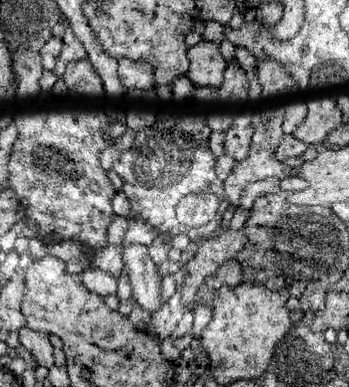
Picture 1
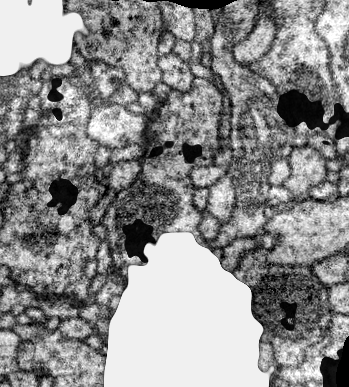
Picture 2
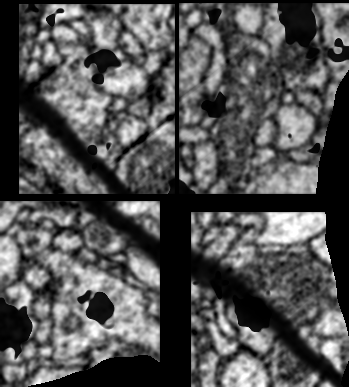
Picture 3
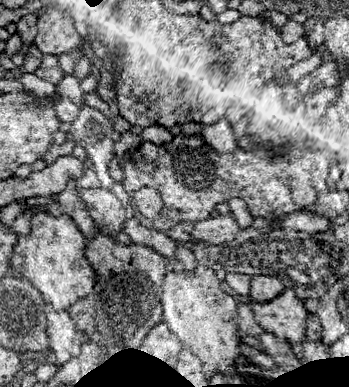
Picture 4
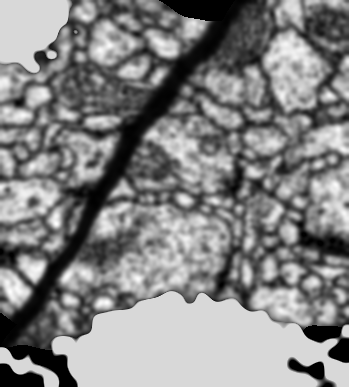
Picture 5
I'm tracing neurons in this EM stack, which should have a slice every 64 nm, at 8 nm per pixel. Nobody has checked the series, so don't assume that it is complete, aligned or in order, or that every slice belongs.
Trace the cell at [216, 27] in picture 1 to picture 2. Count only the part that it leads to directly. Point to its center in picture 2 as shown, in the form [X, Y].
[183, 49]

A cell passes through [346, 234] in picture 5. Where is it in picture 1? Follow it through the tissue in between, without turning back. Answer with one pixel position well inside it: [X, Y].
[119, 359]

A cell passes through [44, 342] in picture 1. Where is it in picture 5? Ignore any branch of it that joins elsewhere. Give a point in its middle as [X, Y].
[312, 283]

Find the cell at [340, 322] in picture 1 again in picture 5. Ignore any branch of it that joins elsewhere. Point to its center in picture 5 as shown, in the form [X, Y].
[289, 7]

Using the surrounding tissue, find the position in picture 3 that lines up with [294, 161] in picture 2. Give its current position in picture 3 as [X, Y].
[279, 121]

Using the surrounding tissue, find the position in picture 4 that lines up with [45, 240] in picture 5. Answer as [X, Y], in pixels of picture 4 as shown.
[312, 89]

